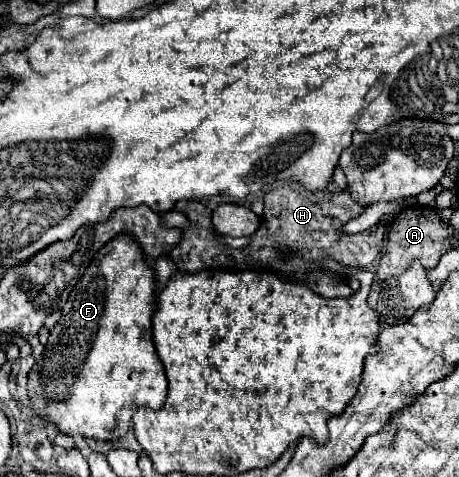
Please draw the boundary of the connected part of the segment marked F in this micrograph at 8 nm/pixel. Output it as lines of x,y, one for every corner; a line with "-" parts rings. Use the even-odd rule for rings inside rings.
115,237
113,241
109,241
109,245
105,245
105,247
101,247
97,251
97,257
93,257
89,269
85,271
85,275
81,277
81,281
75,285
73,293
69,295
69,299
67,299
67,303
63,307
61,319
49,331
49,341
45,345
43,355
35,361
35,365
29,371
27,391
29,391
29,399
31,399
31,409
33,409
33,413
39,419
55,423
59,433
65,433
65,435
83,435
83,437
91,437
91,439
97,439
97,441
117,441
117,439
121,439
129,431
131,417
133,417
137,407
147,405
151,409
155,409
155,411
163,407
163,403
167,399
167,377
165,377
161,359
157,357
157,351
155,351
155,345
153,345
153,337
151,337
151,317
155,313
155,295
153,295
153,291
155,291
153,269
147,265
139,245
133,239
129,239
129,237

